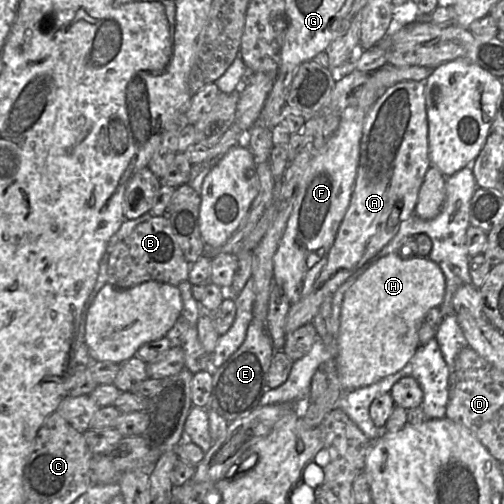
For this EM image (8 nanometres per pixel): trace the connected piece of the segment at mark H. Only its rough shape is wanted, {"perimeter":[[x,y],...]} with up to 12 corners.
{"perimeter":[[391,253],[346,291],[344,391],[406,366],[446,289],[437,263]]}

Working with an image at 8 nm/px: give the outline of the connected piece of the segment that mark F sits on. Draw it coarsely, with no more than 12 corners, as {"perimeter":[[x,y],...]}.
{"perimeter":[[387,63],[314,152],[273,257],[291,304],[327,261],[357,176],[363,122],[433,69]]}

